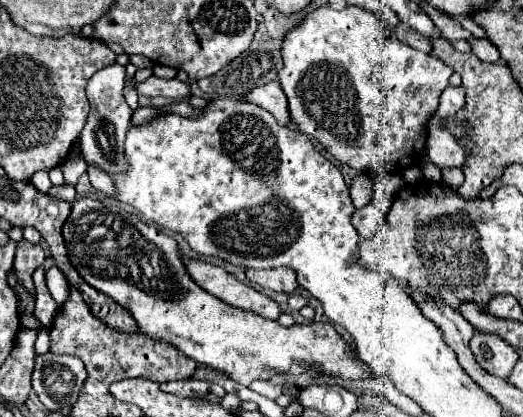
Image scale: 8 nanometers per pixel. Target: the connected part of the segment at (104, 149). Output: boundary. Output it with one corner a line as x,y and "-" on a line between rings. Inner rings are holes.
112,63
108,67
104,67
102,71
96,71
96,75
92,75
92,79
88,81
88,87
86,87
86,95
90,101
90,115
88,115
88,121
80,135
82,157
86,163
96,163
110,175
126,169
124,137
130,129
130,119
132,119
134,111
128,107
128,103
122,95
124,81
126,81
124,67
118,63

